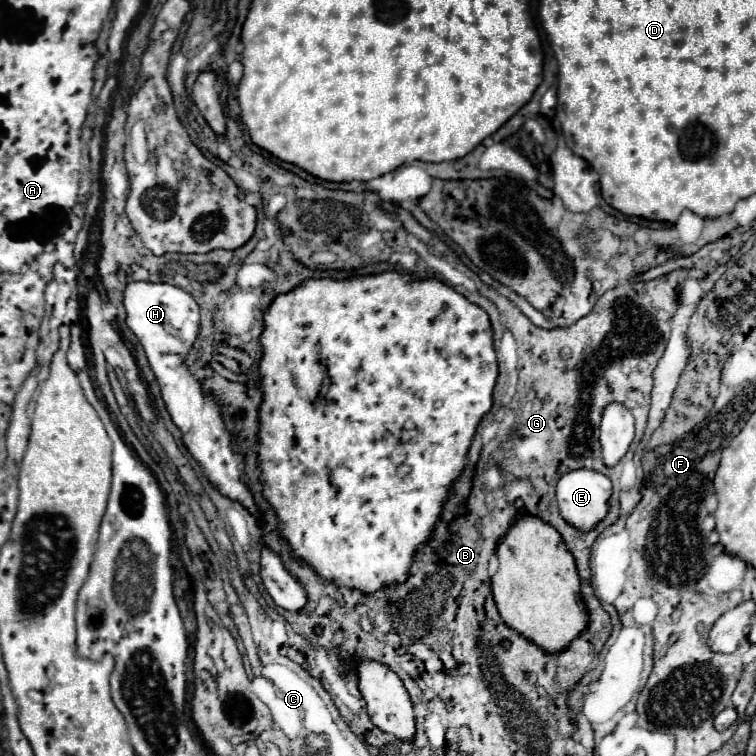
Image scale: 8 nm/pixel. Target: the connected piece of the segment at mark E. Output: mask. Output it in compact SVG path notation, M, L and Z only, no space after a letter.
M574 469L574 471L568 471L566 475L560 477L558 485L556 485L556 501L558 501L558 509L562 513L562 517L582 529L582 531L590 531L592 527L596 527L598 521L604 519L606 511L608 511L608 497L612 493L612 485L610 485L610 479L600 473L600 471L594 471L594 469Z

